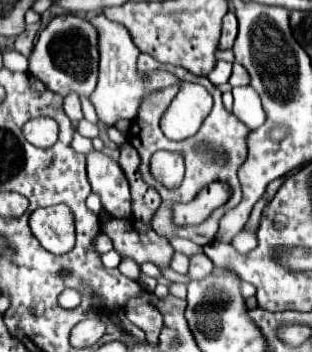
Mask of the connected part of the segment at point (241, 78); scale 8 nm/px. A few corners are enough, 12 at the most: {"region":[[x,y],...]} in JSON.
{"region":[[233,63],[229,85],[249,85],[249,73],[243,65]]}

